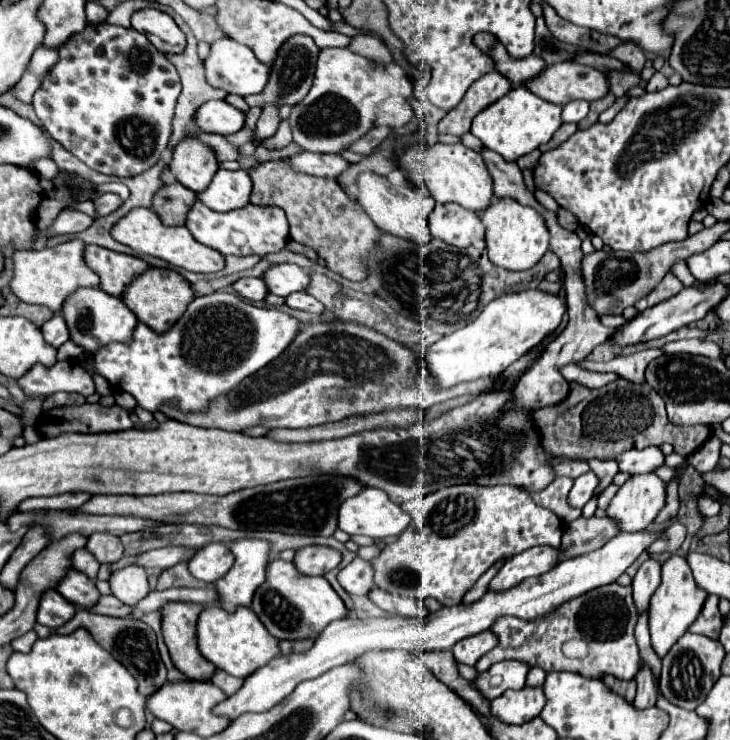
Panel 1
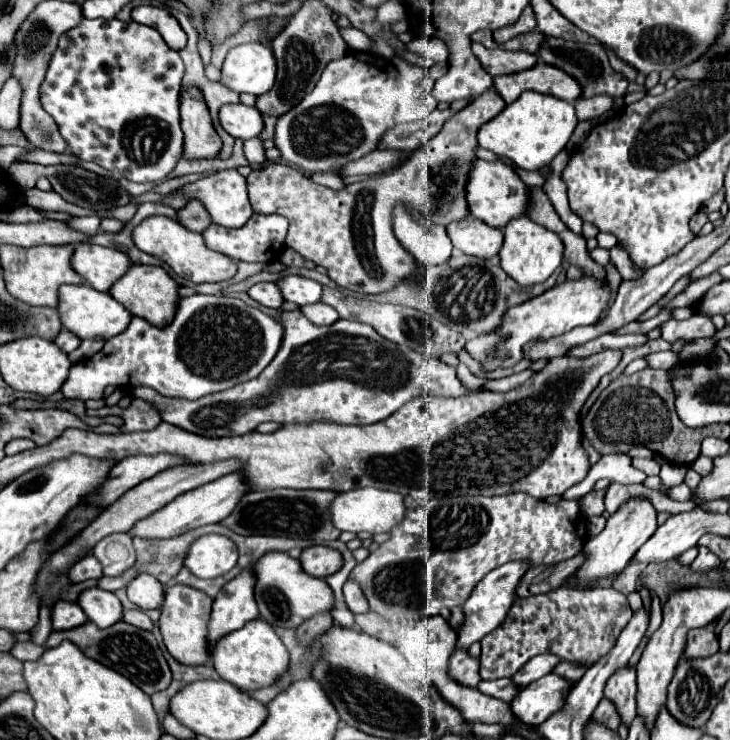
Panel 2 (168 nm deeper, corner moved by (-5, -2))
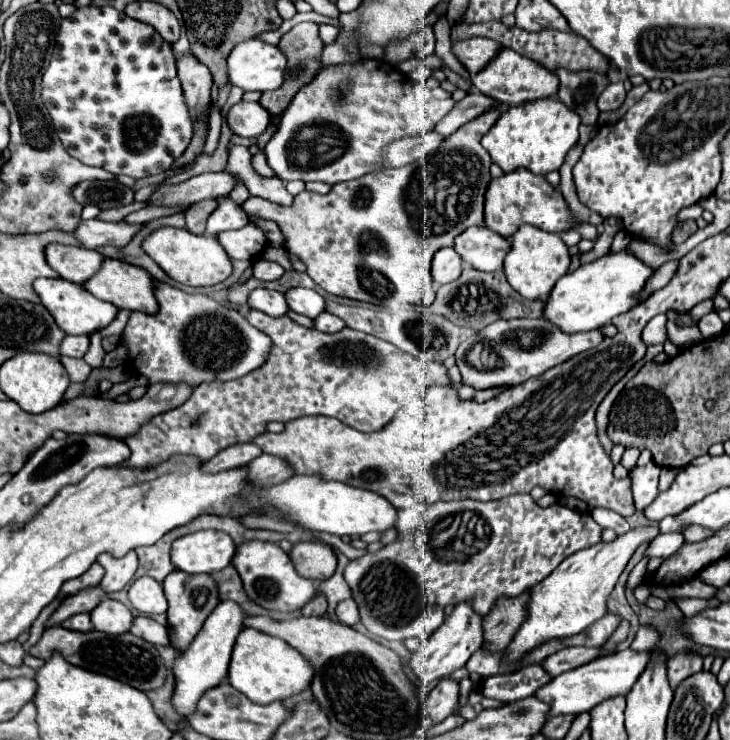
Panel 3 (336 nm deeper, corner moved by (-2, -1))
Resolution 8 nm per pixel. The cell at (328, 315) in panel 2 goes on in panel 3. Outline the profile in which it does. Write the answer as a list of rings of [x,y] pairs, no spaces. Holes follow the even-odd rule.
[[[324,312],[324,314],[320,314],[320,318],[314,320],[314,326],[316,326],[316,330],[320,330],[320,332],[330,332],[330,334],[334,334],[334,332],[340,332],[346,324],[344,324],[338,316],[332,316],[330,312]]]

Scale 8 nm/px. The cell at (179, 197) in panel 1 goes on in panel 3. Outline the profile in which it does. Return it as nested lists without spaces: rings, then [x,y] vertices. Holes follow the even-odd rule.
[[[202,200],[198,204],[192,204],[188,210],[186,210],[186,228],[192,232],[192,234],[204,234],[204,228],[206,228],[206,220],[208,216],[216,210],[216,200]]]

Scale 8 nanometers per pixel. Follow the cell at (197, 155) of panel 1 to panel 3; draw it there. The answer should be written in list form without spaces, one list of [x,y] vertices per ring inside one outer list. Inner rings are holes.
[[[184,54],[176,62],[178,62],[178,78],[182,80],[188,108],[192,110],[192,118],[196,120],[200,114],[204,114],[206,106],[212,102],[210,98],[212,74],[192,54]]]

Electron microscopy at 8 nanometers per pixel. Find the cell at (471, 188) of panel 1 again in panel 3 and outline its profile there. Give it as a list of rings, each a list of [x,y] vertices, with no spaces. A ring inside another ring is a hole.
[[[522,168],[500,178],[492,178],[486,194],[486,208],[484,208],[484,224],[492,232],[510,238],[522,224],[532,224],[540,230],[558,234],[572,230],[582,224],[582,220],[570,210],[564,196],[558,188],[550,186],[544,176],[532,174],[530,170]]]

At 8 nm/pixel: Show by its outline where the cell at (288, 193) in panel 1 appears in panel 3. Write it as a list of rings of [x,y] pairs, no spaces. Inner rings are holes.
[[[494,108],[488,114],[482,114],[482,118],[468,122],[452,136],[448,136],[440,150],[432,154],[432,166],[430,160],[424,158],[416,164],[406,164],[404,168],[386,168],[350,182],[334,184],[326,196],[304,190],[288,208],[272,206],[262,198],[248,198],[242,208],[252,216],[274,220],[284,234],[284,248],[306,264],[306,274],[328,294],[370,304],[384,304],[388,298],[406,296],[408,304],[428,308],[436,298],[430,274],[434,254],[444,246],[454,246],[454,238],[466,228],[484,224],[484,194],[492,180],[492,160],[490,154],[482,148],[480,140],[498,120],[498,116],[500,110]]]

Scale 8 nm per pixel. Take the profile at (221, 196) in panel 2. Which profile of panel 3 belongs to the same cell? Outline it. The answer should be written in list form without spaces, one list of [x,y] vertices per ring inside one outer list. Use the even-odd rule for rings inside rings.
[[[224,198],[218,204],[218,208],[212,212],[212,216],[208,218],[206,234],[216,236],[216,234],[226,232],[226,230],[240,230],[246,224],[248,224],[246,212],[236,202],[232,202],[230,198]]]

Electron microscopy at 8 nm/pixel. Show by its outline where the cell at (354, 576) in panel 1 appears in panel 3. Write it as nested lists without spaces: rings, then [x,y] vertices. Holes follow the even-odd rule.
[[[352,598],[340,602],[340,604],[336,606],[336,616],[338,616],[338,622],[342,622],[342,624],[346,624],[346,626],[354,626],[354,624],[360,620],[356,602],[354,602]]]

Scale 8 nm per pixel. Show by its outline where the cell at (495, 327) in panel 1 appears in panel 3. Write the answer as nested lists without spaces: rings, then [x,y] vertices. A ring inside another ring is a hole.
[[[628,250],[610,252],[590,264],[582,264],[576,272],[568,272],[556,282],[556,288],[546,300],[544,318],[564,332],[586,332],[608,324],[614,316],[630,312],[642,302],[642,290],[656,270],[646,266]]]

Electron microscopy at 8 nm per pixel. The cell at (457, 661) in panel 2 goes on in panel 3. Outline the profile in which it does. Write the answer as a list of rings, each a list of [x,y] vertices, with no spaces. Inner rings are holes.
[[[442,678],[434,690],[430,690],[428,702],[424,704],[424,714],[432,720],[432,724],[442,722],[450,714],[454,714],[456,702],[458,702],[458,682],[452,682],[450,678]]]

